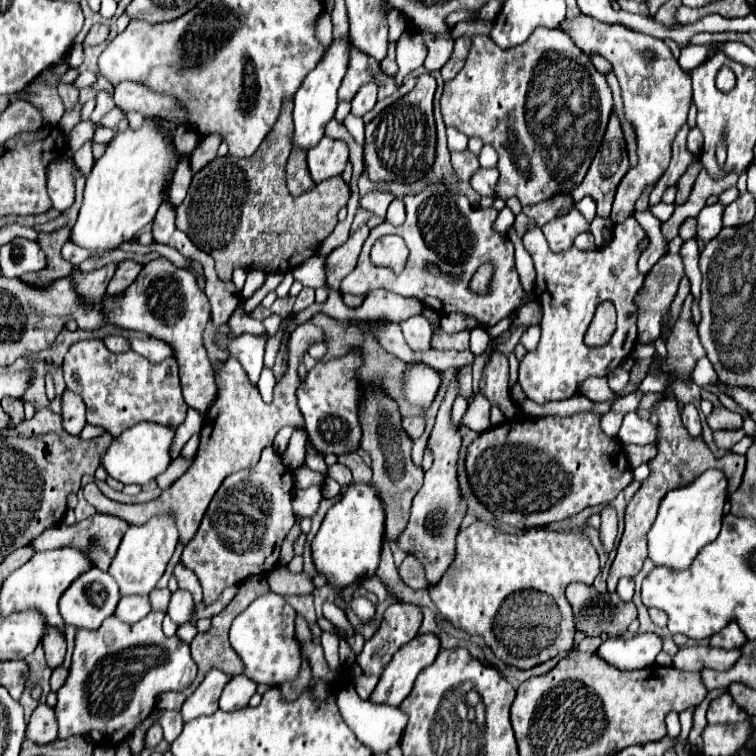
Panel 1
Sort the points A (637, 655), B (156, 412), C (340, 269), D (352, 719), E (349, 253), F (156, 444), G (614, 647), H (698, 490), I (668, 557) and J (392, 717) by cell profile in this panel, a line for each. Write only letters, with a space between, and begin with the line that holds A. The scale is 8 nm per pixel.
A G
B
C E
D J
F
H I

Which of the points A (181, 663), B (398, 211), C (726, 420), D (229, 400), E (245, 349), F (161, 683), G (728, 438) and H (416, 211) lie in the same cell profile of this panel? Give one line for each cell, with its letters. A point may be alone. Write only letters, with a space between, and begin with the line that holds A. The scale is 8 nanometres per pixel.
A F
B
C
D
E
G
H

